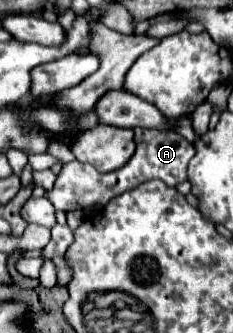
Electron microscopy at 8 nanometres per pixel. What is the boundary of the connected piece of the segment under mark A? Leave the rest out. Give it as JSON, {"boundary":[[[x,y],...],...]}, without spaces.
{"boundary":[[[138,128],[134,130],[134,142],[136,142],[134,156],[114,172],[102,174],[102,172],[96,172],[90,164],[82,164],[78,160],[64,164],[58,174],[58,182],[54,184],[54,190],[46,192],[54,208],[62,212],[72,212],[80,208],[90,208],[94,204],[106,206],[106,202],[110,202],[114,196],[126,190],[132,190],[134,186],[154,178],[164,180],[168,186],[178,186],[188,180],[188,162],[192,160],[196,150],[194,150],[194,144],[188,142],[184,136],[170,130]]]}

